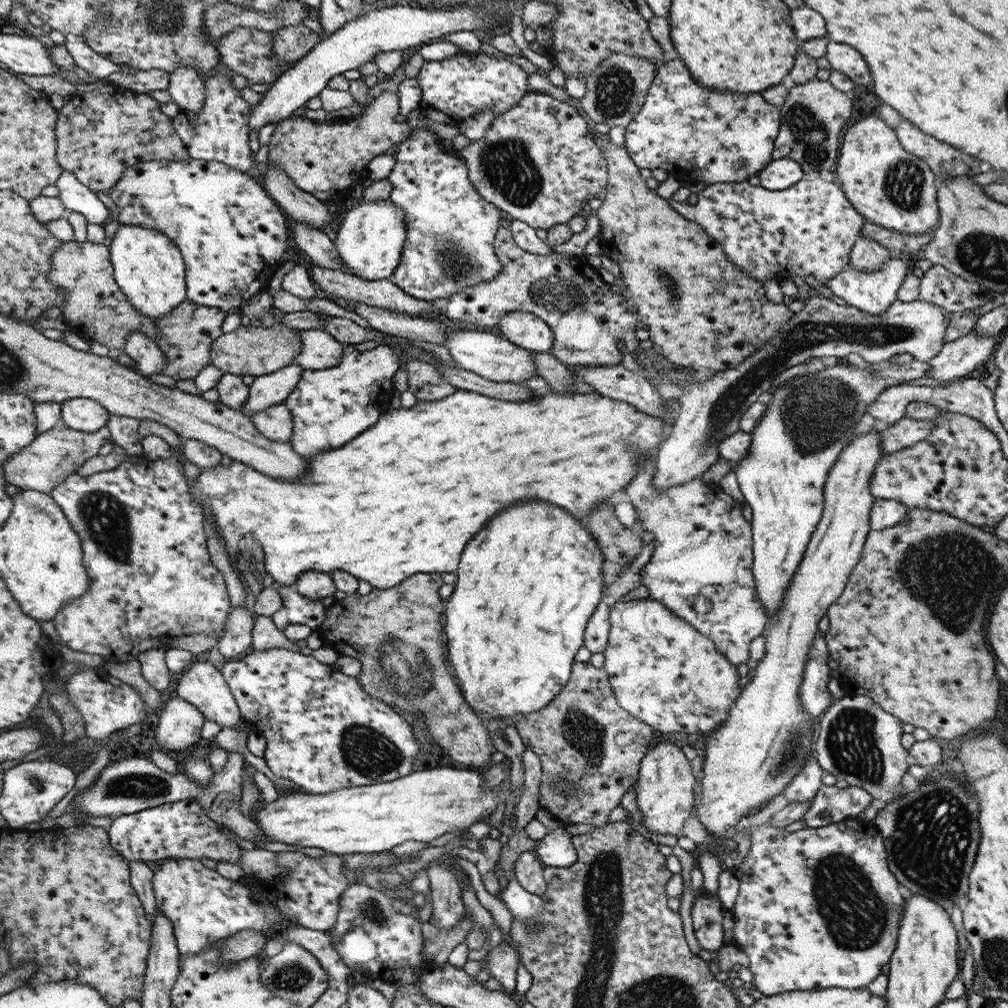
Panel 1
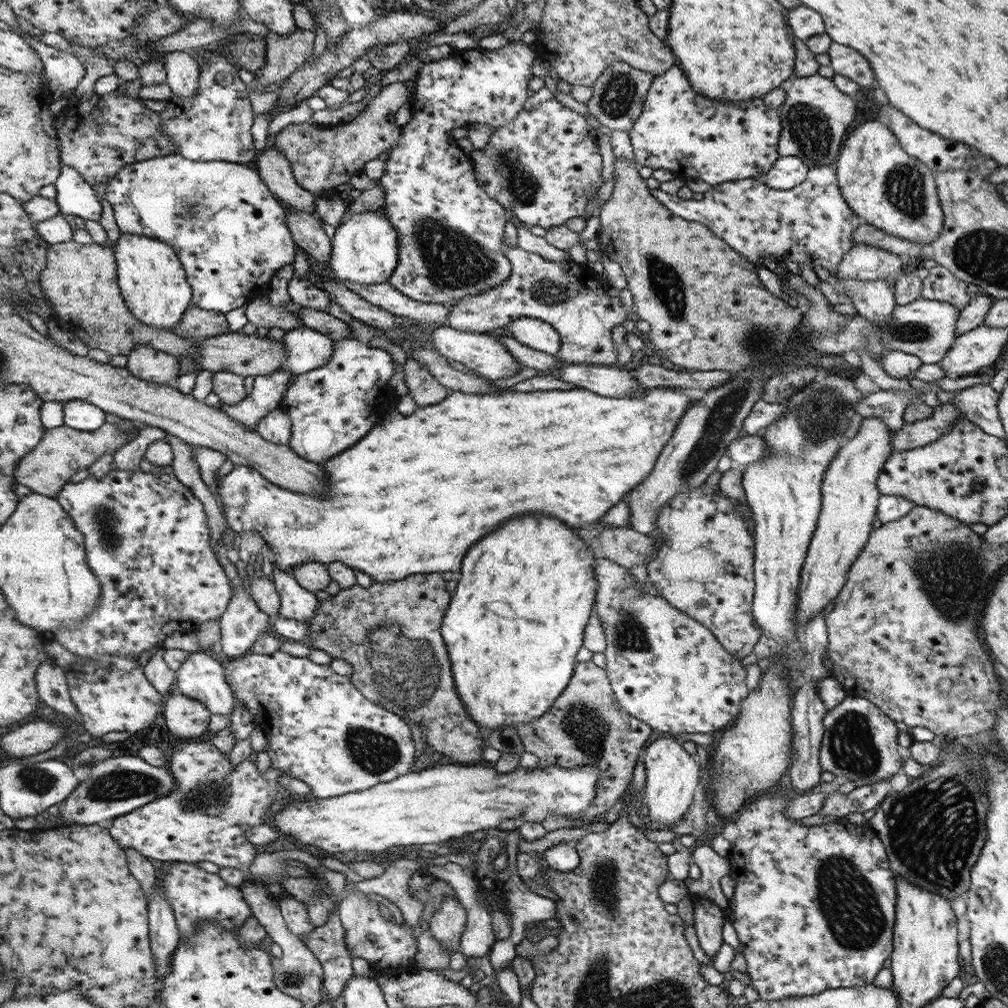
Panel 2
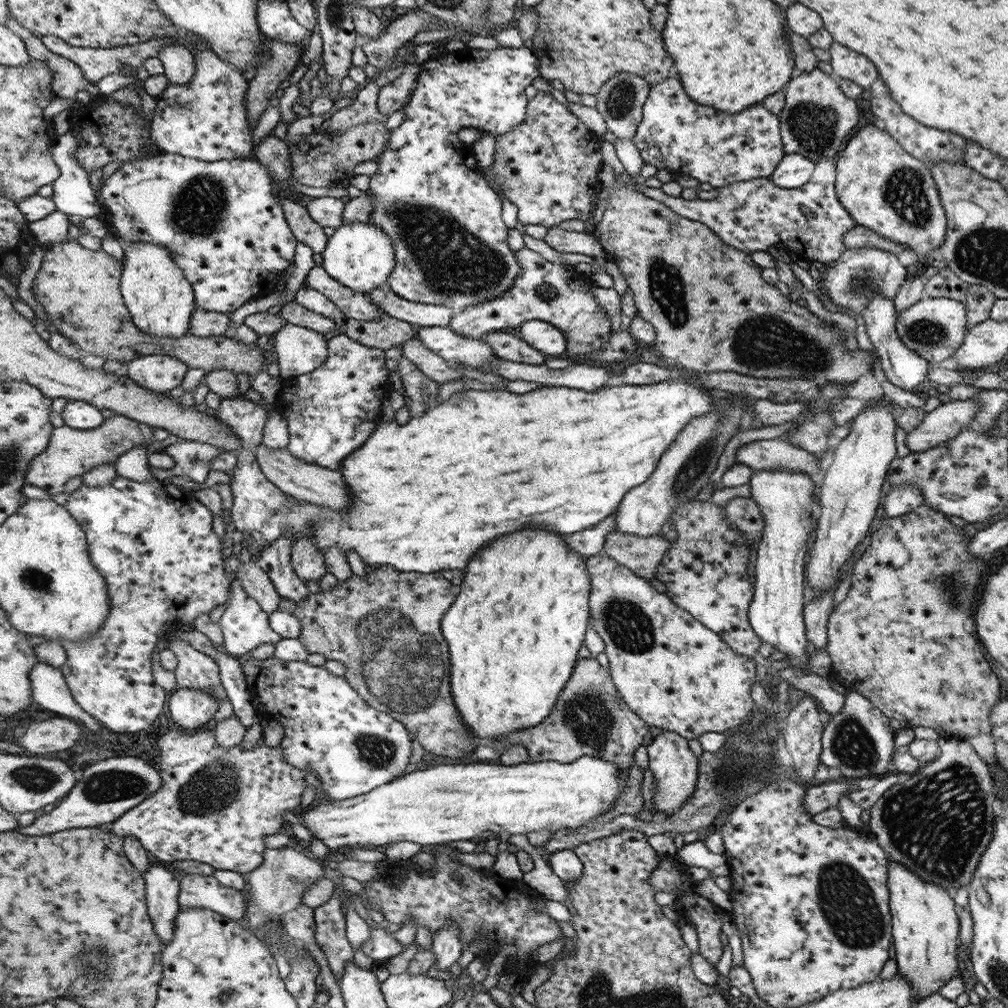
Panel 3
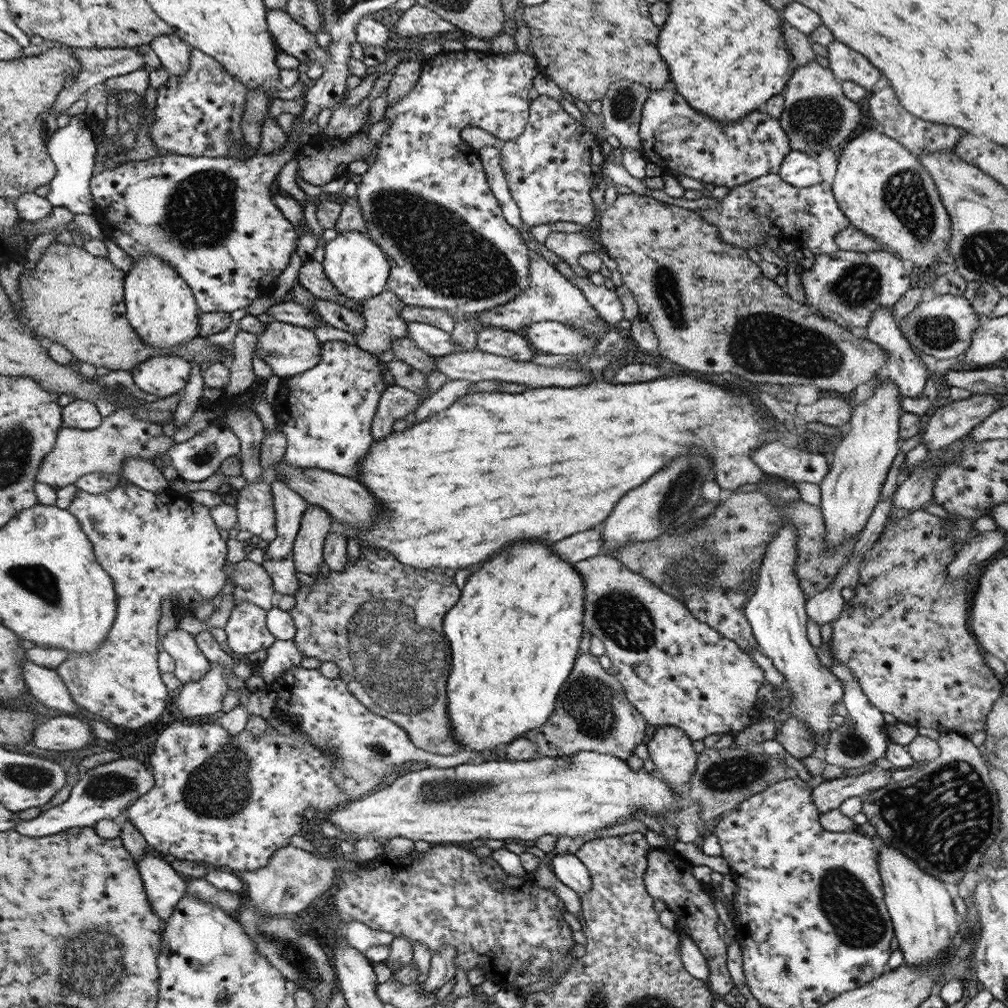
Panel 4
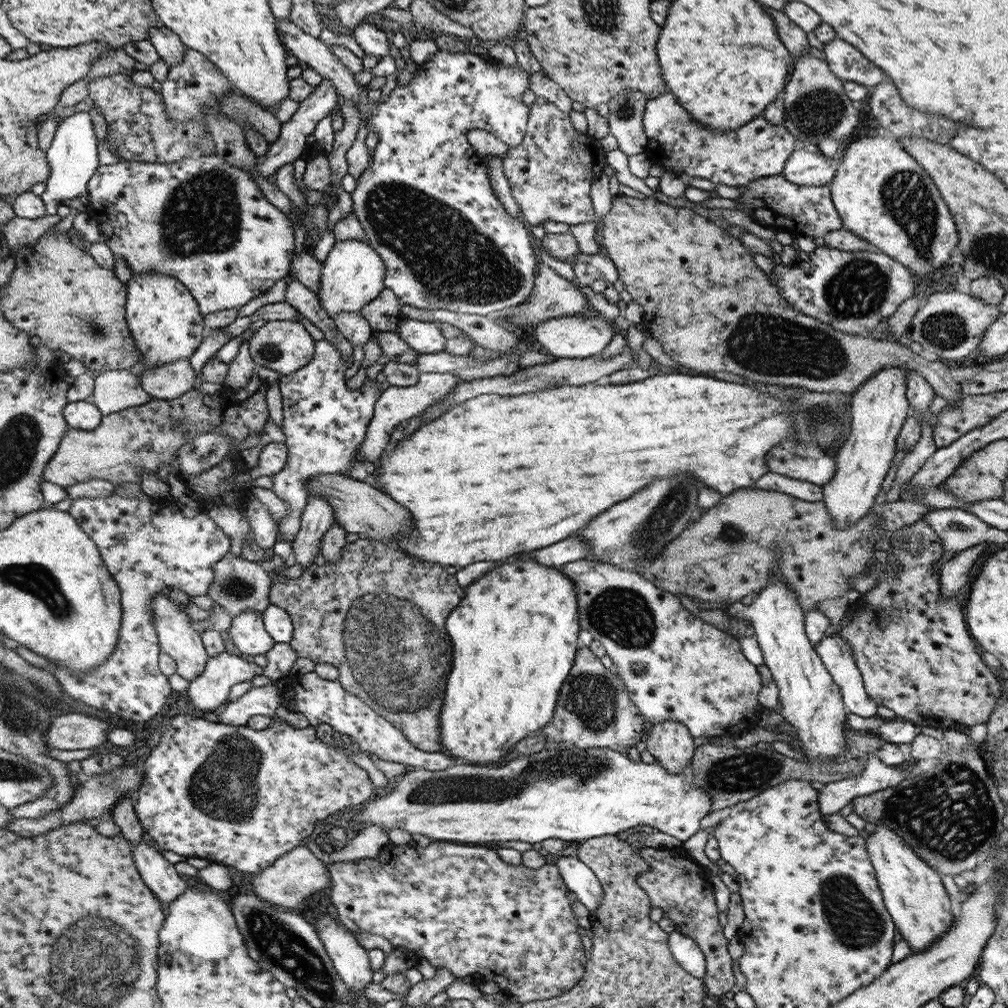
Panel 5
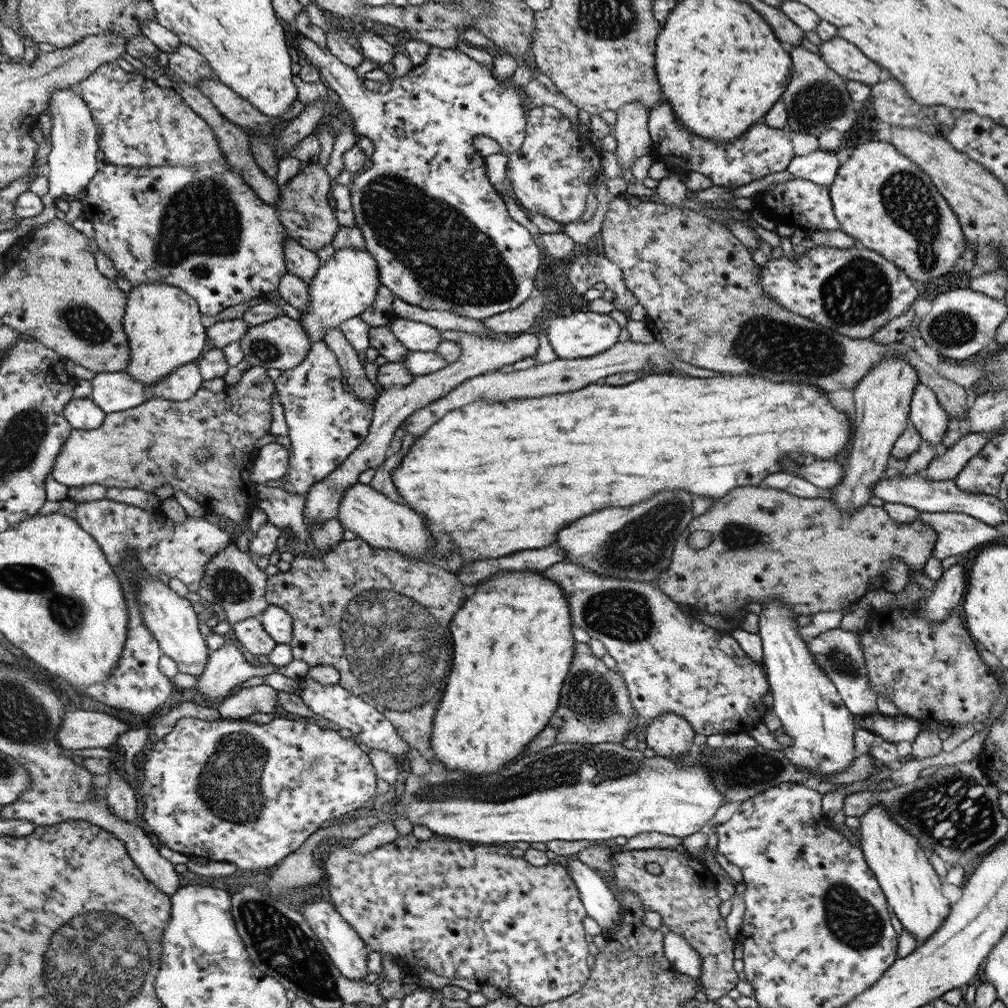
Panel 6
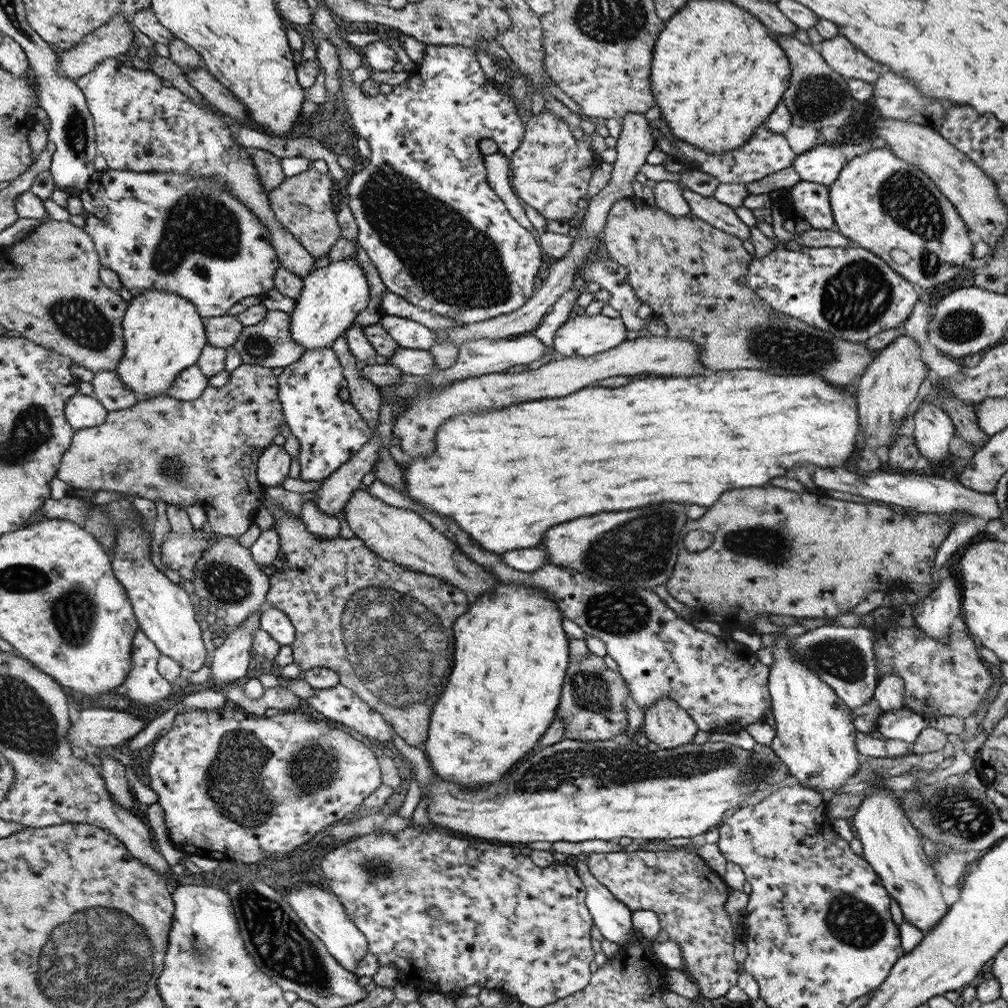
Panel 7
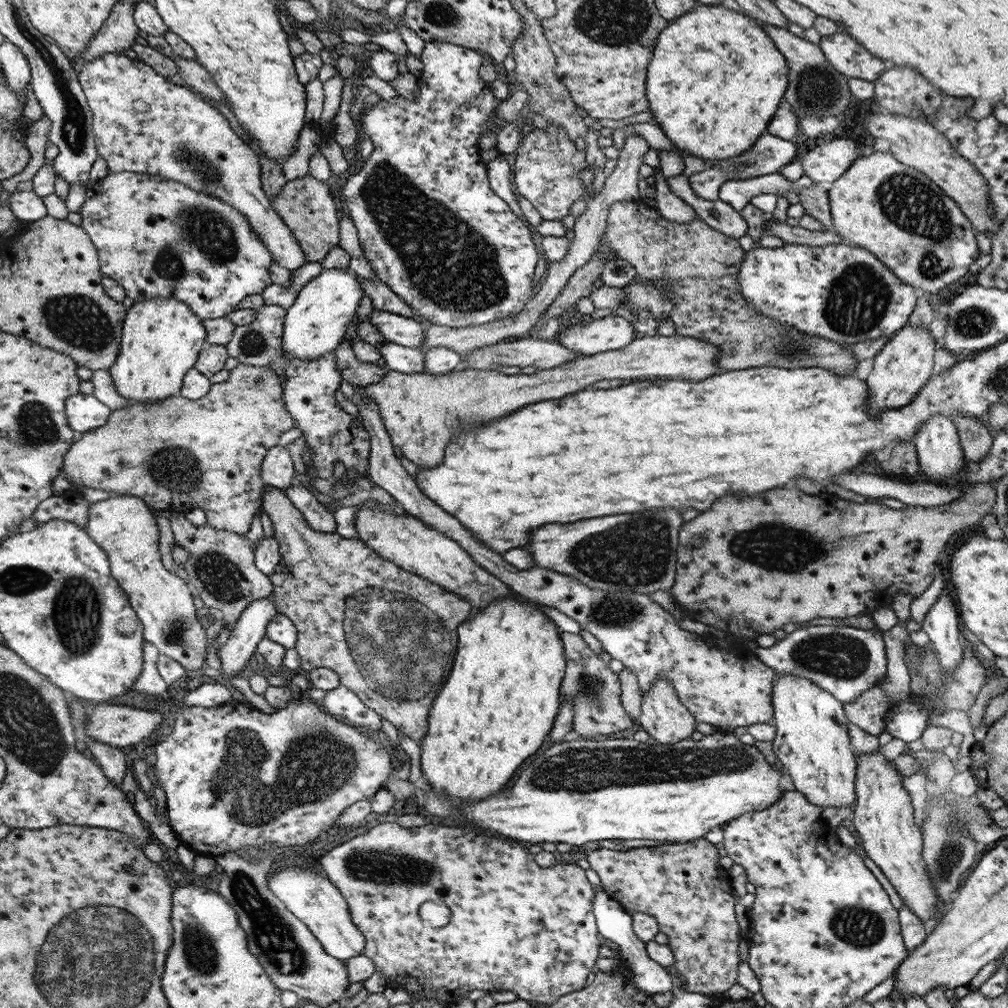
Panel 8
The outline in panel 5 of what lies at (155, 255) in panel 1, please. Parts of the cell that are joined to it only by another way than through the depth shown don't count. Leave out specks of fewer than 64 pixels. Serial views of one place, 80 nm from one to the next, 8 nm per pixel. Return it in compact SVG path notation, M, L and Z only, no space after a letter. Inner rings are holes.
M155 270L134 274L126 287L127 324L134 336L135 345L138 346L138 350L141 352L141 360L136 370L171 364L171 362L176 362L181 358L190 359L200 346L200 342L204 340L207 331L203 321L204 314L199 310L198 300L188 290L188 287L173 276L166 276L161 272L155 272Z

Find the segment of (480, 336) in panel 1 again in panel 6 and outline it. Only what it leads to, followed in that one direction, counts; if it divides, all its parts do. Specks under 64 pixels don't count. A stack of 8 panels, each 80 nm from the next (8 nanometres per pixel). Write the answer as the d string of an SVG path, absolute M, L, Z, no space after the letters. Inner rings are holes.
M398 317L390 324L389 329L409 351L435 351L444 340L442 332L436 327L411 319Z

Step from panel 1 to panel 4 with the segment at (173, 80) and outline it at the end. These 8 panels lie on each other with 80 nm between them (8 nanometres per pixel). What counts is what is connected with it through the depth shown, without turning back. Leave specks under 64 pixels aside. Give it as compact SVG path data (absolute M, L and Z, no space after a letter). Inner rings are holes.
M174 33L156 38L149 46L170 76L180 78L190 70L190 54L193 50Z

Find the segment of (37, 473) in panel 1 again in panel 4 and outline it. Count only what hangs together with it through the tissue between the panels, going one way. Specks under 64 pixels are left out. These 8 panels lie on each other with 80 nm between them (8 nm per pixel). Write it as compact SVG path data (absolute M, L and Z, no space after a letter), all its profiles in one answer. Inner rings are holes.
M117 408L109 417L104 417L103 424L95 429L62 428L55 442L55 448L47 454L43 464L39 466L36 482L48 484L57 491L92 472L106 472L120 478L123 474L123 461L127 458L141 456L154 462L175 444L173 437L166 436L162 427L162 423L140 419L134 409Z

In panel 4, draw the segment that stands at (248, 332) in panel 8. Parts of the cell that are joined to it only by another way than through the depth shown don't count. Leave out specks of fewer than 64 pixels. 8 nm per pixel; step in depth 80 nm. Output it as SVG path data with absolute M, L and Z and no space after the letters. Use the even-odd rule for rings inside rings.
M274 321L257 337L256 356L270 366L273 374L277 374L281 378L306 372L306 370L316 366L320 360L322 342L318 341L316 335L306 327Z

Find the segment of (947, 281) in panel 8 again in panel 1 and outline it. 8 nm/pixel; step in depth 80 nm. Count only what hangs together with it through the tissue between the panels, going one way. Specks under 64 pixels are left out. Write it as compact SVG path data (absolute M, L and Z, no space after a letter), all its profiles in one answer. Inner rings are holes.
M868 116L846 130L834 171L845 197L867 222L906 234L928 234L937 228L941 217L937 203L939 179L925 160L903 149L895 129L880 116Z

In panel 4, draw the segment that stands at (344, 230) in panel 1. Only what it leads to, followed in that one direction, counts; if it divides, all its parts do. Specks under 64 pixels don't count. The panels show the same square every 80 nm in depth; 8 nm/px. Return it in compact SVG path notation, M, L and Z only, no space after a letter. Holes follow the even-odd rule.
M351 230L337 235L325 244L323 269L339 294L355 302L363 302L386 290L391 263L387 253L366 232Z

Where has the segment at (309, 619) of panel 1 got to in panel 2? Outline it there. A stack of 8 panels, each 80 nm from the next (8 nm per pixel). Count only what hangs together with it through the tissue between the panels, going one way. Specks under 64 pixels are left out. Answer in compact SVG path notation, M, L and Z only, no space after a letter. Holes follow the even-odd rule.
M276 566L272 568L273 574L270 578L275 584L275 590L282 596L278 615L304 622L315 617L314 613L319 605L315 594L300 586L292 571Z

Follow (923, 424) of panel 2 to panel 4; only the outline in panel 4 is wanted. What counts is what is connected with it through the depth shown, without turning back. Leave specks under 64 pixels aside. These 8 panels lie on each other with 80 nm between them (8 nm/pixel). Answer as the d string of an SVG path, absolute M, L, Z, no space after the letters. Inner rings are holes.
M973 393L970 397L958 401L943 401L930 413L930 417L926 417L924 424L927 427L926 430L920 432L924 434L920 444L925 444L930 452L948 447L958 439L962 439L976 425L984 422L986 418L1004 405L1004 403L1001 403L1000 395L989 395L987 393L981 395Z

